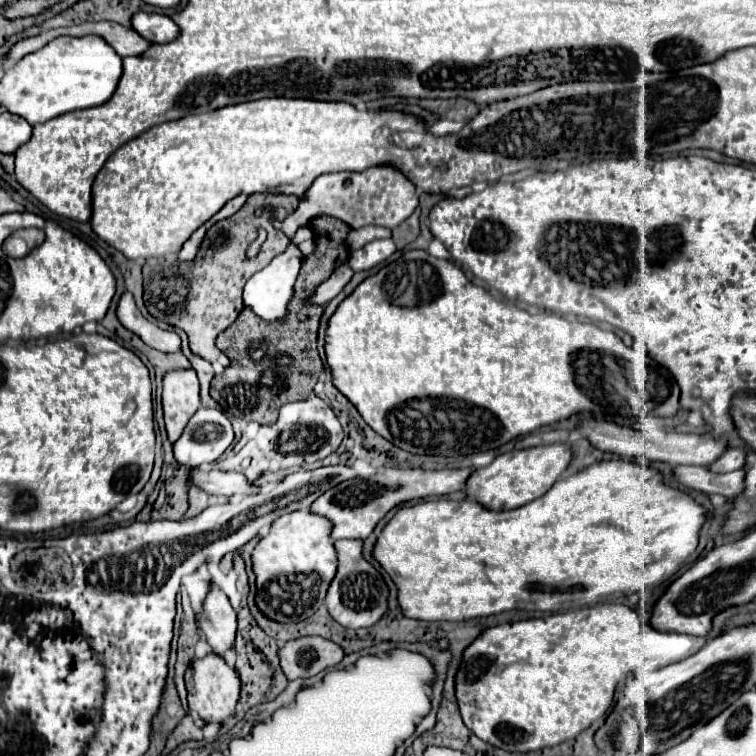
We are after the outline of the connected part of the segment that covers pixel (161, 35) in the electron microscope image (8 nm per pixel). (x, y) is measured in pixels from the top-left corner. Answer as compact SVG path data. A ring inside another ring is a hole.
M140 11L132 17L132 27L136 27L136 33L150 43L168 43L178 37L178 27L168 15Z

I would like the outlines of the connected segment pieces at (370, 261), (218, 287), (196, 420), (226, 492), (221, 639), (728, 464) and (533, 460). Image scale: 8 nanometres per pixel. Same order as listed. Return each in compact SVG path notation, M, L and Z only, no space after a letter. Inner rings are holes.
M376 239L366 243L358 251L352 251L348 263L354 271L368 271L378 263L386 261L394 251L396 251L396 245L392 239Z
M254 193L248 197L248 201L244 203L244 207L234 213L228 219L218 221L216 225L212 225L208 229L208 233L204 235L204 241L200 243L200 253L194 261L190 263L180 263L180 261L164 261L164 269L156 269L154 271L154 281L152 281L152 261L146 261L142 267L142 275L144 275L144 305L148 309L148 313L166 325L178 327L182 331L186 331L188 335L188 343L190 343L190 351L206 361L210 361L212 365L220 365L220 367L228 367L228 357L214 345L216 337L220 331L228 329L234 319L238 317L238 313L244 309L242 305L242 289L246 285L246 281L260 269L264 269L278 253L282 253L288 245L288 237L274 229L268 221L268 211L266 207L270 207L272 203L272 215L276 215L276 219L284 219L286 215L296 211L296 203L298 197L292 195L262 195L262 193ZM254 209L262 209L262 217L254 215ZM258 229L266 229L268 237L258 253L256 259L246 259L246 245L248 241L252 241L258 235Z
M200 407L174 445L174 457L186 467L214 463L232 443L234 431L228 417L218 409Z
M190 469L188 481L210 495L230 497L236 493L244 493L244 495L256 493L256 487L250 485L242 473L226 473L226 471L216 471L216 469L212 469L212 471Z
M210 581L210 589L198 613L198 629L208 637L212 651L224 655L236 637L236 611L232 609L226 593Z
M742 447L728 449L710 465L710 471L712 473L730 473L730 471L742 469L744 467L744 459L746 459L746 451Z
M542 445L542 447L532 447L532 449L522 449L522 451L512 451L498 455L490 465L476 469L464 487L464 493L468 499L474 497L476 503L490 511L508 511L508 509L518 509L546 493L558 475L568 467L572 459L570 447L564 445Z

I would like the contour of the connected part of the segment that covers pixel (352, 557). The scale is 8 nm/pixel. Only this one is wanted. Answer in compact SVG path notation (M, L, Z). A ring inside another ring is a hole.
M340 539L334 541L334 549L338 555L338 571L326 595L326 609L332 619L336 619L340 625L346 625L348 629L370 627L386 613L388 587L382 581L380 571L362 559L362 541Z

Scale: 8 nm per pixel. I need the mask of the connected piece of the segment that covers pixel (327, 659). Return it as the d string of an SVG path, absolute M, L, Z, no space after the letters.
M302 637L288 641L280 651L280 667L288 681L314 677L320 671L334 667L342 661L344 651L322 637Z

